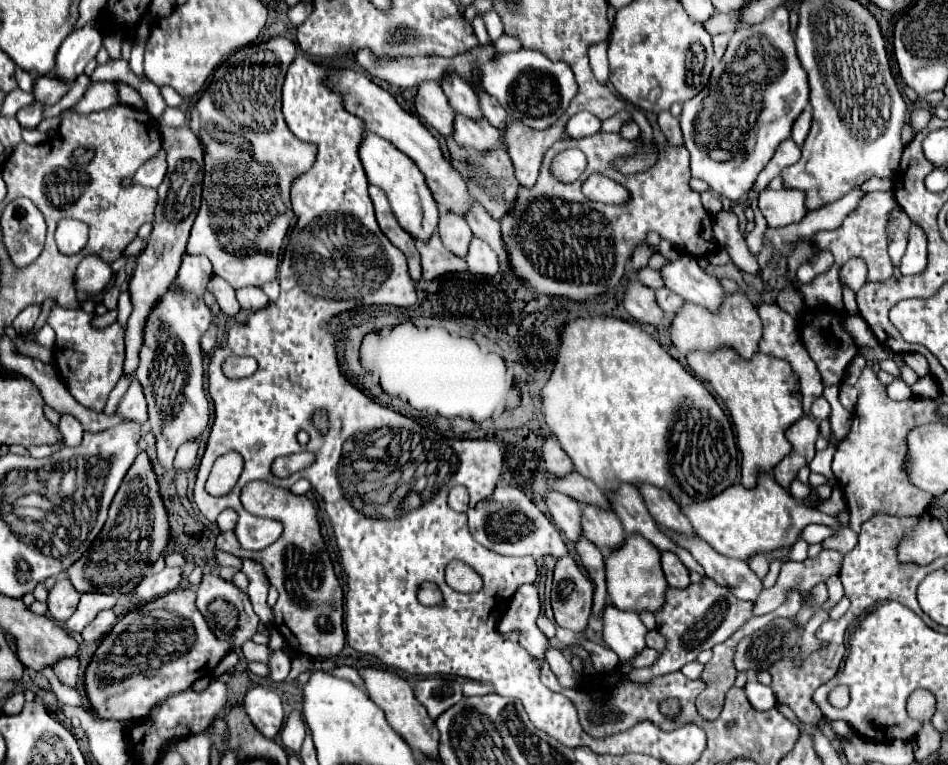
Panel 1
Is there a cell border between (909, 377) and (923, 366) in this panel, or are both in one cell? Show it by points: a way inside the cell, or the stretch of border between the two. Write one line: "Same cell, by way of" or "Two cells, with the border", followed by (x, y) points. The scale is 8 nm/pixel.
Two cells, with the border (902, 354), (902, 358), (904, 359), (906, 366), (915, 371), (915, 373), (917, 373), (917, 375), (920, 378)

